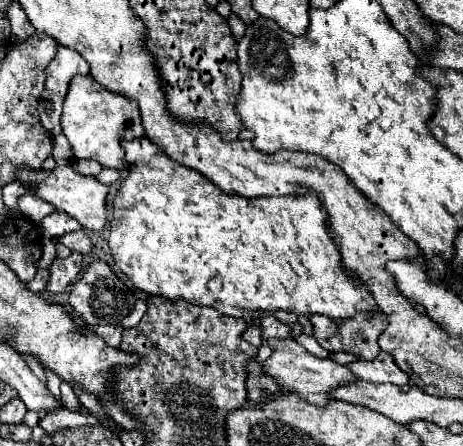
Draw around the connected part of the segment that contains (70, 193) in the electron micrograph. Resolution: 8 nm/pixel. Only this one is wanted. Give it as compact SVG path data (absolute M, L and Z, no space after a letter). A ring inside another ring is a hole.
M70 165L66 167L56 167L54 171L30 171L30 169L20 169L16 173L18 179L22 181L36 181L36 189L34 193L52 203L56 209L66 211L68 215L72 215L84 229L88 231L102 231L106 225L106 197L108 197L108 187L100 181L96 181L96 177L84 177L80 173L76 173Z

